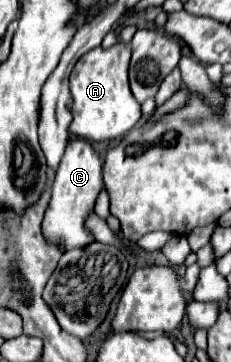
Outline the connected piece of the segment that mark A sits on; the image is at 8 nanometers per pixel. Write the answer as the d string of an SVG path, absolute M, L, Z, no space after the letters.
M116 42L110 48L96 46L80 62L76 62L70 78L70 92L74 98L72 104L72 124L70 132L88 140L102 142L124 136L140 120L140 104L132 98L128 86L128 62L130 48L122 42Z

